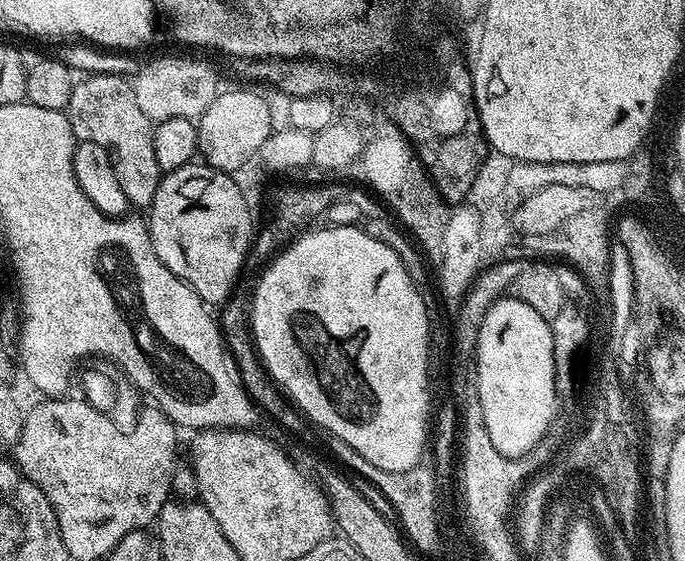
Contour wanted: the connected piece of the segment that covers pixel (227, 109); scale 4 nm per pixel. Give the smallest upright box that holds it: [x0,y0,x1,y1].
[198,88,272,174]

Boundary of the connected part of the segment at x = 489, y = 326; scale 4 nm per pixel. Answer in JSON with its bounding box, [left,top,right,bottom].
[474,298,557,456]

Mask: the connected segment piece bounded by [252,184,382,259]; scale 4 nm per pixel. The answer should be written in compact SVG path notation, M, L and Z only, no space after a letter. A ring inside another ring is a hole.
M330 184L326 187L288 186L282 189L274 198L270 216L261 230L259 227L255 235L252 246L253 253L269 259L279 249L279 246L289 243L301 232L307 231L319 223L321 215L326 219L323 221L330 224L339 223L341 221L339 219L344 217L346 212L356 212L358 215L364 216L363 219L366 220L379 215L382 210L381 205L367 191L364 192L353 190L352 187L344 184ZM278 244L280 245L278 246Z

